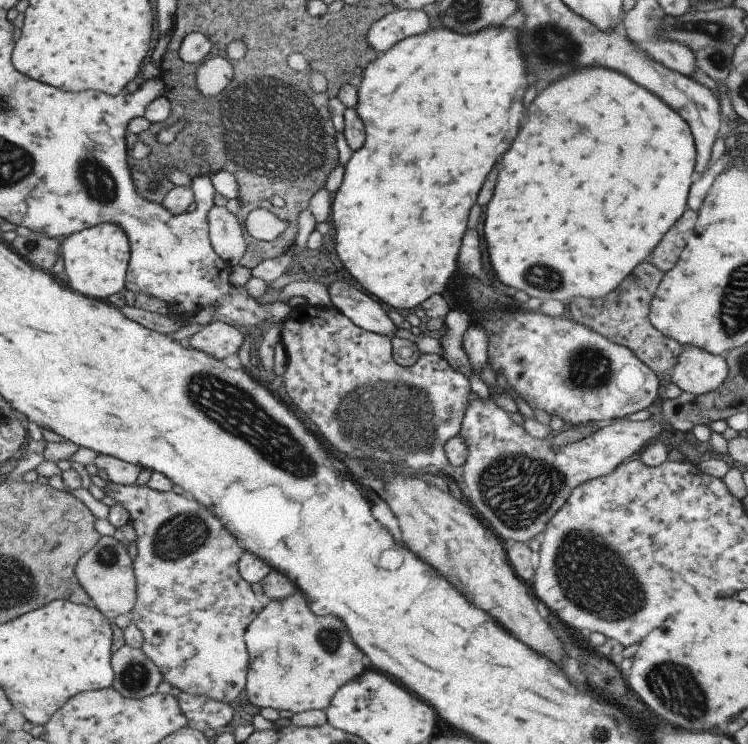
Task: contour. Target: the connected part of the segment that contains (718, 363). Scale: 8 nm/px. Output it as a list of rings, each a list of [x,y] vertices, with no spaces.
[[[689,344],[681,348],[677,363],[671,370],[670,382],[695,396],[719,388],[729,374],[725,359]]]

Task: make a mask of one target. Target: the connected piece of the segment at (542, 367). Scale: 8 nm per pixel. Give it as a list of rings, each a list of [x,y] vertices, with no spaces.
[[[469,229],[465,234],[455,280],[447,286],[455,301],[453,310],[467,310],[483,326],[489,336],[489,364],[501,375],[511,390],[531,409],[555,415],[569,426],[585,426],[593,422],[610,422],[647,408],[657,396],[657,376],[627,346],[609,340],[603,334],[569,320],[562,314],[548,316],[538,310],[523,309],[518,300],[501,310],[481,312],[469,306],[467,276],[489,284],[483,269],[481,236]]]

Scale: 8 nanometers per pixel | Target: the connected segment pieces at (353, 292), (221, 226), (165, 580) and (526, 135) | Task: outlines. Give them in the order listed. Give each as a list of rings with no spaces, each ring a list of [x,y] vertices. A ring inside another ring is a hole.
[[[340,281],[330,284],[327,289],[332,304],[357,326],[381,336],[395,336],[399,326],[369,293],[365,294],[353,284]]]
[[[215,206],[209,213],[209,228],[217,254],[231,266],[243,264],[249,244],[243,236],[239,218],[225,206]]]
[[[113,483],[105,494],[113,498],[131,516],[131,523],[137,530],[138,539],[136,540],[136,557],[134,559],[134,567],[137,577],[137,590],[139,598],[137,598],[136,607],[133,608],[133,612],[130,615],[131,622],[135,623],[144,634],[144,648],[143,652],[155,662],[155,666],[159,668],[163,678],[170,685],[178,688],[179,691],[187,692],[187,694],[197,694],[197,696],[209,696],[209,698],[215,698],[219,702],[225,702],[230,704],[231,702],[237,702],[239,694],[246,690],[248,687],[248,674],[249,672],[249,652],[247,652],[247,644],[245,644],[245,632],[249,628],[249,624],[259,616],[259,612],[265,608],[266,602],[263,604],[259,602],[257,594],[253,592],[251,584],[241,576],[240,564],[241,558],[245,554],[245,548],[241,548],[241,544],[235,540],[235,536],[223,526],[223,522],[203,504],[199,504],[195,498],[187,498],[183,494],[175,494],[175,492],[159,492],[153,490],[148,484],[145,485],[120,485],[119,483]]]
[[[603,66],[582,68],[581,72],[575,72],[557,84],[551,84],[531,104],[529,122],[521,128],[517,140],[513,142],[513,148],[503,156],[503,170],[499,176],[499,184],[485,213],[484,238],[496,278],[507,286],[525,292],[529,297],[539,298],[542,302],[547,300],[567,302],[577,296],[603,298],[619,288],[621,283],[640,266],[641,260],[649,254],[649,250],[655,248],[663,234],[675,224],[681,216],[681,210],[685,210],[685,198],[693,174],[696,150],[693,148],[694,137],[689,134],[689,125],[679,113],[619,70]]]

